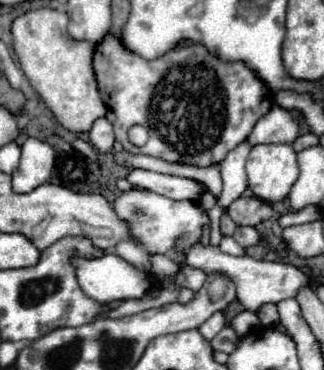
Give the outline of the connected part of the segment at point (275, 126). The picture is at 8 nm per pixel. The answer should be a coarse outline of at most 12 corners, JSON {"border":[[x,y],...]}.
{"border":[[272,105],[248,135],[250,145],[294,143],[298,123]]}

